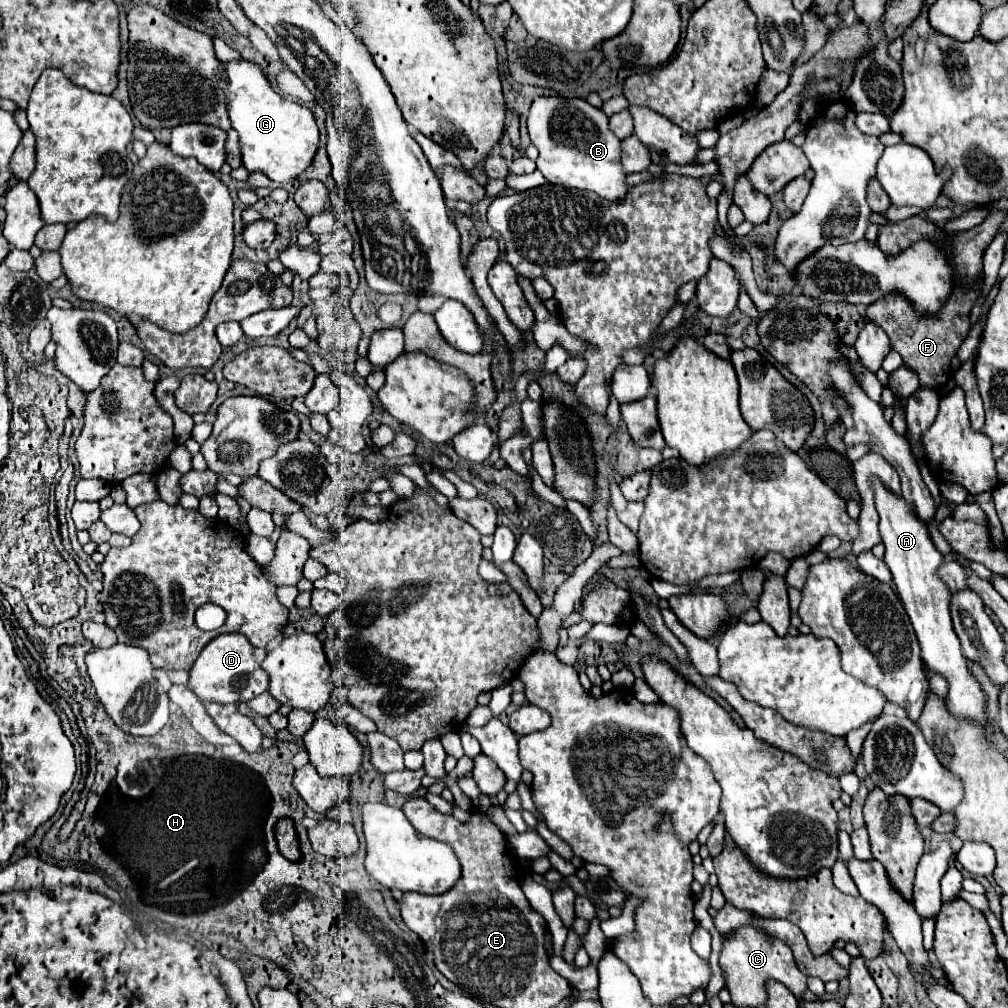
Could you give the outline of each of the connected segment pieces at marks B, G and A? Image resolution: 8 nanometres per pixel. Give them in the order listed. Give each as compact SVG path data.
M537 96L527 118L531 142L539 148L537 170L541 170L551 184L589 190L613 202L621 200L623 194L627 194L625 172L621 168L621 140L611 134L607 122L609 118L603 110L593 108L581 98Z
M239 60L221 66L223 78L217 80L225 92L231 126L239 134L243 166L249 172L263 172L277 184L297 178L311 164L319 144L319 130L311 110L277 94L257 62Z
M871 478L871 490L875 494L875 506L881 516L881 538L885 544L885 562L893 574L893 582L897 586L899 598L911 618L915 628L921 660L931 674L945 676L949 684L947 694L947 710L953 718L969 720L987 730L987 744L999 752L993 740L993 726L987 722L987 696L981 690L981 684L973 676L967 658L963 656L959 638L953 630L951 622L951 590L939 576L939 568L943 564L943 554L935 548L925 522L915 514L915 508L903 500L901 494L893 494L889 488L879 482L879 478Z

